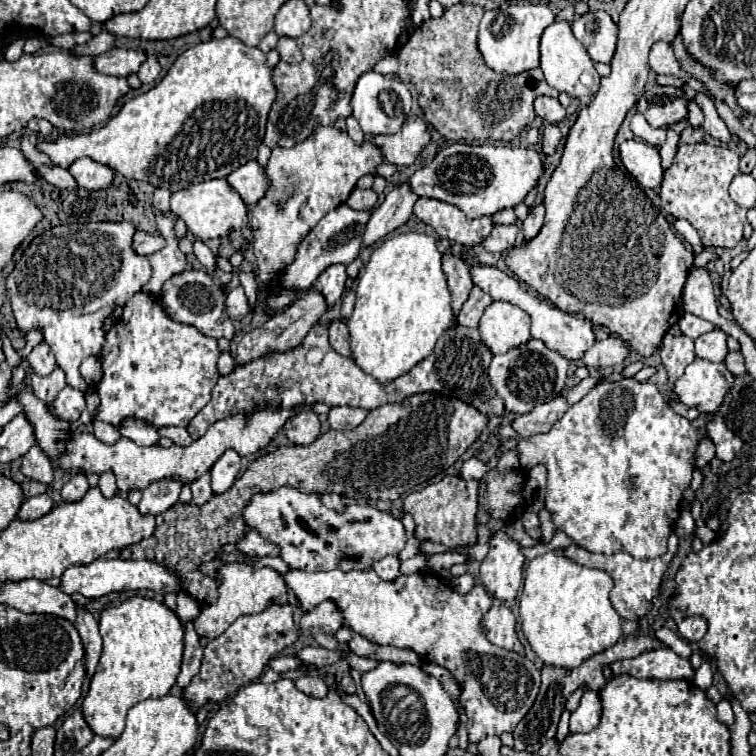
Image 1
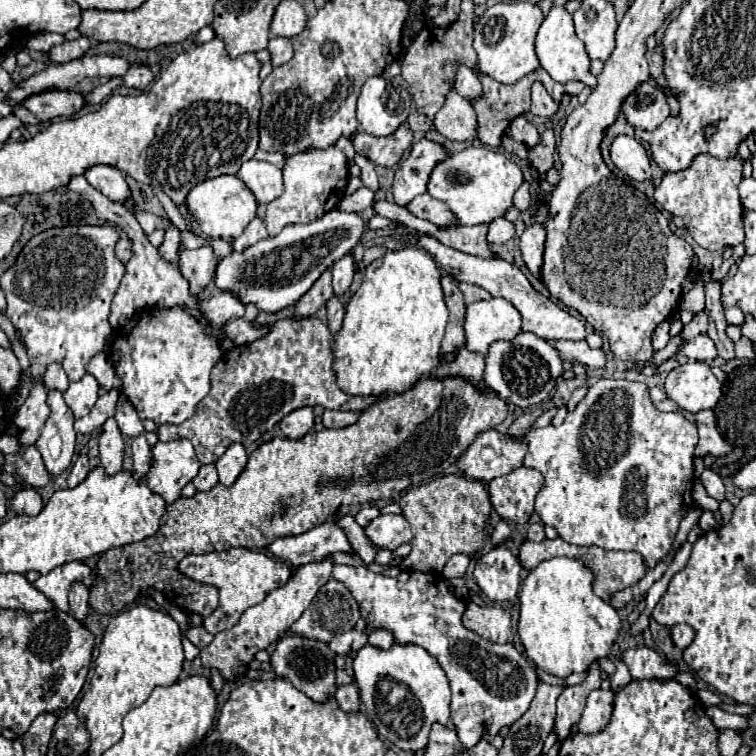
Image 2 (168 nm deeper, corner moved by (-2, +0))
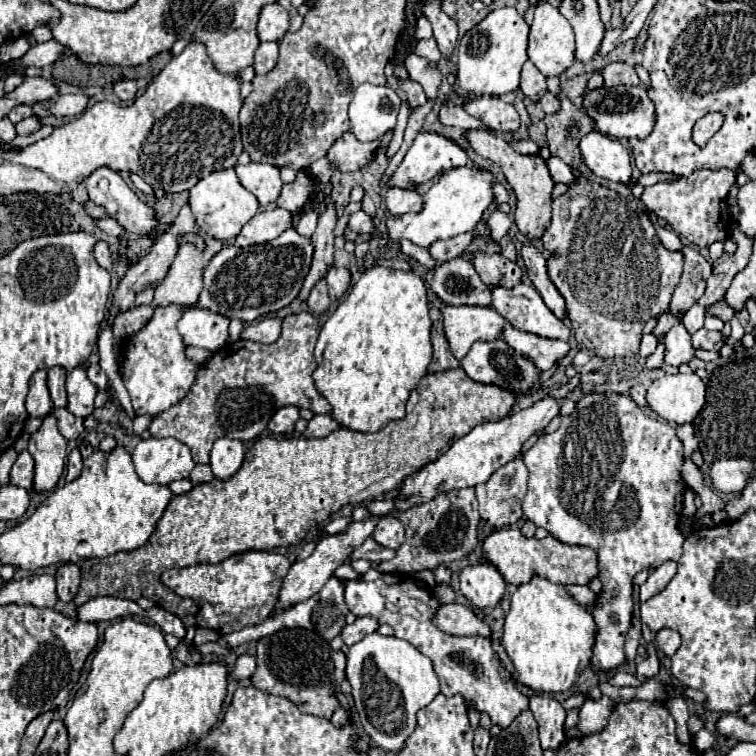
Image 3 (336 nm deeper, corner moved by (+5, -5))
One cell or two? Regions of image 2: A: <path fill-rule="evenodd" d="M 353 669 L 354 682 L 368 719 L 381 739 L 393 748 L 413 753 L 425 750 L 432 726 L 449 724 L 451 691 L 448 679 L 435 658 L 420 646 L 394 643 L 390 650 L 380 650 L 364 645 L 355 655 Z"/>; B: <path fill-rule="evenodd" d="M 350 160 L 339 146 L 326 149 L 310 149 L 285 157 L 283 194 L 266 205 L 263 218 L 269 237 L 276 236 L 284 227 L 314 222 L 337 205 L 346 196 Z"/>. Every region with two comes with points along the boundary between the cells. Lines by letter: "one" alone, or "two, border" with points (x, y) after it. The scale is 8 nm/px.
A: one
B: one

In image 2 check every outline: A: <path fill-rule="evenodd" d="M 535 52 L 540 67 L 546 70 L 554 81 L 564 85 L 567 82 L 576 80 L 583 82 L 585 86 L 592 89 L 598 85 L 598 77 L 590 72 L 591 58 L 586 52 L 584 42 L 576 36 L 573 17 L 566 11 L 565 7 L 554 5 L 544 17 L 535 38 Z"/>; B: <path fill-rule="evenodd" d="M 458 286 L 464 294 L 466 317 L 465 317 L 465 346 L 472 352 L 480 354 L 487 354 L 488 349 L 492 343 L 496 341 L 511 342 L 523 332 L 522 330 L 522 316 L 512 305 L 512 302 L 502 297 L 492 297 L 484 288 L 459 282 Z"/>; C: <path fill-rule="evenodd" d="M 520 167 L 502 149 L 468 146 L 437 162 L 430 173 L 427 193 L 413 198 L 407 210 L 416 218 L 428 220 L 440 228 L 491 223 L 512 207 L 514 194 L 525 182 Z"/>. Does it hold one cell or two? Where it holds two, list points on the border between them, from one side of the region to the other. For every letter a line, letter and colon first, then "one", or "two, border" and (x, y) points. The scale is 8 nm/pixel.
A: one
B: two, border (493, 297), (474, 301), (466, 306)
C: two, border (427, 193), (438, 198), (447, 206), (455, 215), (457, 224)

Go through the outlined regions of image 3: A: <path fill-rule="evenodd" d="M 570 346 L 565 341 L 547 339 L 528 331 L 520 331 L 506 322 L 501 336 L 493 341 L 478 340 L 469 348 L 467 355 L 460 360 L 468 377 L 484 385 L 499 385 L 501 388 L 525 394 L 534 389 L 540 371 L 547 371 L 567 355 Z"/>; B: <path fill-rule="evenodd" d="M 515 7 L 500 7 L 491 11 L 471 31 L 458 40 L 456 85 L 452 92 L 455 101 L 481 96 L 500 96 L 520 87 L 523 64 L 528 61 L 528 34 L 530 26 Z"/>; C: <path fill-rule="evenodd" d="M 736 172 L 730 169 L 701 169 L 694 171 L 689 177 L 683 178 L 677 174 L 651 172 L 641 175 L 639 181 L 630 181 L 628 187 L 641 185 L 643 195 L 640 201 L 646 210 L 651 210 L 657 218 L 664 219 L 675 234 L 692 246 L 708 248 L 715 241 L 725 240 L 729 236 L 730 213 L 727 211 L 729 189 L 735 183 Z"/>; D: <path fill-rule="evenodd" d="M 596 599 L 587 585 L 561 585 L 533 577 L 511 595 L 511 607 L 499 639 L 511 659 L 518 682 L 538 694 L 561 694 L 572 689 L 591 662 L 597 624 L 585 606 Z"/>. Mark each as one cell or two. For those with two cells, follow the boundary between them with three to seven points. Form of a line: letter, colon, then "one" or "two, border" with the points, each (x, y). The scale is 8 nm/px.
A: two, border (500, 338), (520, 354), (540, 370)
B: one
C: two, border (680, 177), (672, 181), (655, 182), (644, 187)
D: two, border (564, 585), (564, 588), (584, 606)

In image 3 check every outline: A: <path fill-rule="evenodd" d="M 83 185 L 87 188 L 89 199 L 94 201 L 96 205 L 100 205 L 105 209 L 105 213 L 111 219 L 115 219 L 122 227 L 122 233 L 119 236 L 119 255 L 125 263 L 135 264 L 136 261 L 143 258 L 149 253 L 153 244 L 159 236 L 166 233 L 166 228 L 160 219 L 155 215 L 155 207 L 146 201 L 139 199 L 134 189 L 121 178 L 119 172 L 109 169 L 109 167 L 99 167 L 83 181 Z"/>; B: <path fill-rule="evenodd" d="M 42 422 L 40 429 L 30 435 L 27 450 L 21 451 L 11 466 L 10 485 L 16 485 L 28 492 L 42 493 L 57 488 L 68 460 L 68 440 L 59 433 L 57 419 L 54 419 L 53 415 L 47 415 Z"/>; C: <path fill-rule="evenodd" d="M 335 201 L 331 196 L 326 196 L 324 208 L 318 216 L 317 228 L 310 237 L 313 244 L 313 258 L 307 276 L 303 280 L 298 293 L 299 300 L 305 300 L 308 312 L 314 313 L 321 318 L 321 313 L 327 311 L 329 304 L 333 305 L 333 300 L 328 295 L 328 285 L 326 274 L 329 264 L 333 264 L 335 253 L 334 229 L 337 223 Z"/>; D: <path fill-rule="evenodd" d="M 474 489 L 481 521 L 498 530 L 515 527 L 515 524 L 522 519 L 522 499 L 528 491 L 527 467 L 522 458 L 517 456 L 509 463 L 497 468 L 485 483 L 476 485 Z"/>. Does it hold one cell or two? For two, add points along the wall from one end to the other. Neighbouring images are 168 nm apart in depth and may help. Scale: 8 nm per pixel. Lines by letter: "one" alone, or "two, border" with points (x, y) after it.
A: one
B: two, border (28, 450), (34, 463), (32, 490)
C: two, border (325, 276), (323, 275), (313, 285), (305, 300)
D: one

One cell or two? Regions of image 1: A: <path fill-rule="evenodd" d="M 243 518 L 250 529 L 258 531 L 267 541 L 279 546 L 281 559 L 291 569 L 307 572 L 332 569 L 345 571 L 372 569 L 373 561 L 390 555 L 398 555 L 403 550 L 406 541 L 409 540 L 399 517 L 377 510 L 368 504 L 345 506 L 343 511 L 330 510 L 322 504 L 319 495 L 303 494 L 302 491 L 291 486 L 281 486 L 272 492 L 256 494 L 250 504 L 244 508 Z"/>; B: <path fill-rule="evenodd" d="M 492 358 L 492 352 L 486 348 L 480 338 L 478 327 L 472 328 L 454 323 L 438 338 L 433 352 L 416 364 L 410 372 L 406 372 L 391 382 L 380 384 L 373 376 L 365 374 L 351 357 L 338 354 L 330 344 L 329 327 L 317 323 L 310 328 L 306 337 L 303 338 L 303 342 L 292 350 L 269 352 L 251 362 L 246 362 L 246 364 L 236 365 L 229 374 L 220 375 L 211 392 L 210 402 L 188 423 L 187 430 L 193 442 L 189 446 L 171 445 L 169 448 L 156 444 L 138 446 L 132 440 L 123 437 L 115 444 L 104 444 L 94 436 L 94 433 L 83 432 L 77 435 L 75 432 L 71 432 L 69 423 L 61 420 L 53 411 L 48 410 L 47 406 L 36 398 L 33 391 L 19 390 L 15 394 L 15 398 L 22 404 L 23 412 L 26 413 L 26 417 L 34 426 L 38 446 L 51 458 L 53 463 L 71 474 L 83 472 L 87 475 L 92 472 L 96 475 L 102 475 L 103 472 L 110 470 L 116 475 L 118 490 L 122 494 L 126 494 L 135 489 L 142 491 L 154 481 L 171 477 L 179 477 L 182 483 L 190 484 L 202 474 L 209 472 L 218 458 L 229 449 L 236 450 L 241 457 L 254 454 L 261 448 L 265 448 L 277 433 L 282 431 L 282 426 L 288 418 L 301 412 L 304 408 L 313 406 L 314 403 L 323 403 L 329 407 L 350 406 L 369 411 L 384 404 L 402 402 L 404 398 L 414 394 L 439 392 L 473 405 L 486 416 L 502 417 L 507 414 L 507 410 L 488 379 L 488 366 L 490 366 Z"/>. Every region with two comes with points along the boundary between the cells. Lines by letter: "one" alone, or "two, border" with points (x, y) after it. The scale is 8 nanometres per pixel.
A: one
B: two, border (304, 407), (273, 410), (264, 405), (254, 413), (230, 415), (218, 419), (193, 441)

